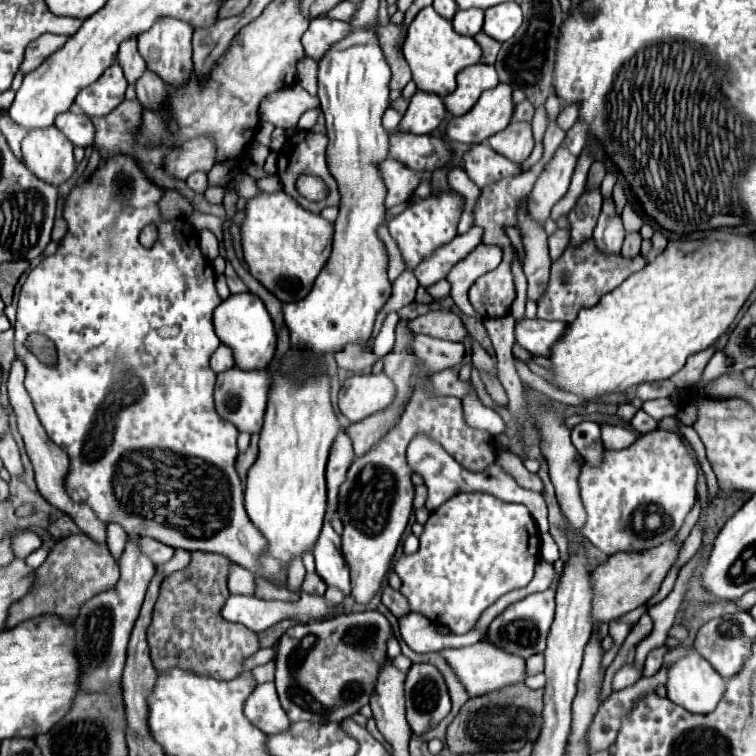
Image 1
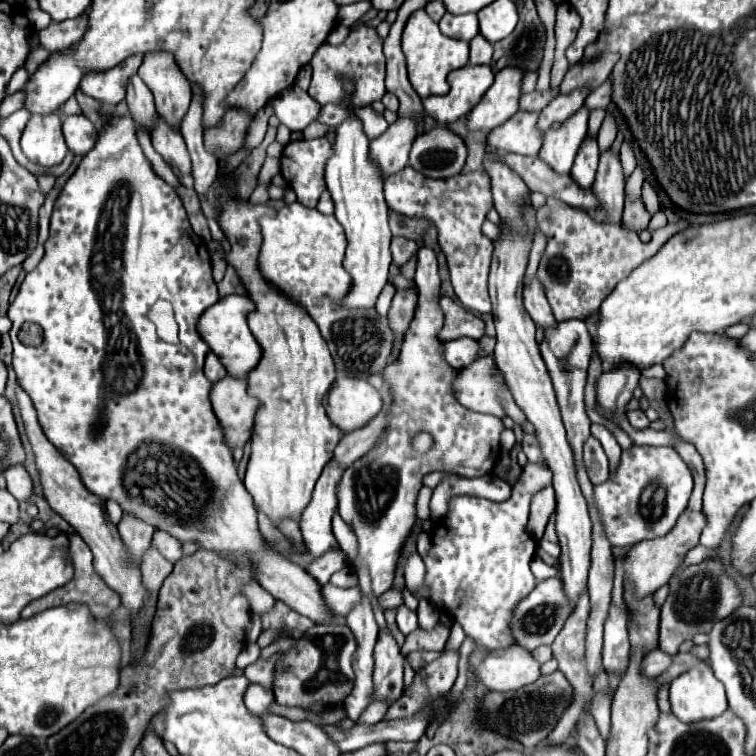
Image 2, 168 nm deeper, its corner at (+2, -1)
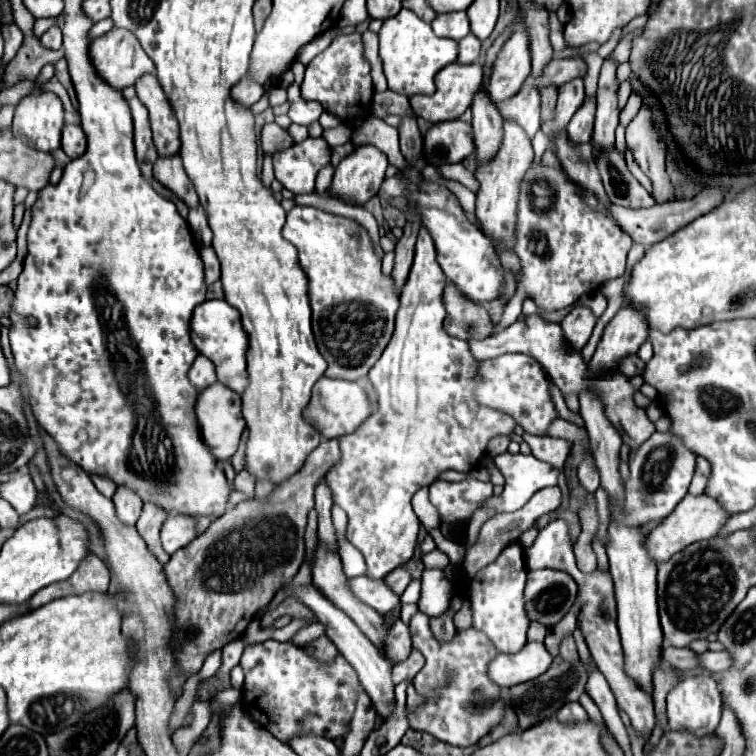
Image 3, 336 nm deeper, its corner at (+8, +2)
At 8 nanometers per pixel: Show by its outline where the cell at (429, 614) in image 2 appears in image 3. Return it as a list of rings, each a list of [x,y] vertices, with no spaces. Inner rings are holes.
[[[418,612],[410,622],[412,646],[426,656],[424,668],[414,676],[414,686],[426,698],[426,704],[414,714],[408,712],[410,728],[428,732],[452,746],[472,746],[504,718],[500,686],[488,678],[488,664],[498,656],[498,650],[484,632],[474,628],[456,632],[450,642],[438,642],[430,632],[428,620],[426,614]],[[448,674],[454,674],[454,678],[450,680]]]

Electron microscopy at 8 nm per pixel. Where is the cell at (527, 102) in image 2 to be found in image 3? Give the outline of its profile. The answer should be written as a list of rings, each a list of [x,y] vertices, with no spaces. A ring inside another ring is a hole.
[[[578,56],[574,58],[562,58],[562,60],[552,60],[546,70],[544,70],[544,76],[540,78],[528,78],[526,82],[532,84],[532,86],[548,86],[548,84],[556,84],[556,86],[562,86],[578,76],[584,76],[586,74],[586,62]]]

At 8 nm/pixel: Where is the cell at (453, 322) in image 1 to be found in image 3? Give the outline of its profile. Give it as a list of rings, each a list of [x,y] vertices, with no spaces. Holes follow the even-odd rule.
[[[454,284],[446,286],[444,292],[446,302],[446,320],[444,328],[450,336],[462,340],[484,340],[486,336],[494,336],[496,324],[490,320],[488,312],[472,300],[466,300]]]

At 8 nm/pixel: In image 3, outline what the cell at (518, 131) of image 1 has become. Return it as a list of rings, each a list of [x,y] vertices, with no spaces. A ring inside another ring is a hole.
[[[524,84],[518,94],[498,104],[498,110],[502,118],[516,120],[530,138],[540,130],[540,94],[530,84]]]

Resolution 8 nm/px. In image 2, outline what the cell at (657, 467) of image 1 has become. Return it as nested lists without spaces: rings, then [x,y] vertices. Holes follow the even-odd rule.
[[[638,447],[622,451],[622,459],[604,483],[594,485],[594,507],[612,547],[632,547],[646,539],[664,537],[686,509],[692,493],[688,465],[672,447]]]

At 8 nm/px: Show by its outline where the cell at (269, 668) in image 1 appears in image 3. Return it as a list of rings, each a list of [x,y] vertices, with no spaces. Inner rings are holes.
[[[316,622],[316,624],[310,624],[310,626],[302,628],[302,630],[294,636],[294,644],[298,644],[298,646],[306,646],[308,642],[320,638],[322,634],[324,634],[324,628],[322,628],[318,622]]]

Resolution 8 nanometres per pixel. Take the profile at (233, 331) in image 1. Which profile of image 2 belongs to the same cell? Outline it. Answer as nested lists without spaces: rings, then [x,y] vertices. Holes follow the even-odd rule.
[[[228,295],[208,307],[208,311],[204,311],[198,321],[200,335],[204,335],[204,341],[210,345],[210,349],[220,355],[224,367],[228,369],[228,375],[232,377],[246,377],[248,371],[252,371],[262,357],[262,347],[248,327],[248,315],[252,311],[256,309],[254,301],[248,295]]]

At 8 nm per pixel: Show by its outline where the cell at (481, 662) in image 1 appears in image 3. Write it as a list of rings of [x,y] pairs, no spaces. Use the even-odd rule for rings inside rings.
[[[528,642],[516,654],[498,654],[490,662],[490,678],[502,688],[512,688],[516,684],[534,680],[546,672],[552,664],[552,656],[542,642]]]

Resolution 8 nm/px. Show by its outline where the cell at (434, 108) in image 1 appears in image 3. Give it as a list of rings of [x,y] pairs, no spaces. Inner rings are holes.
[[[360,146],[336,166],[326,194],[342,198],[354,206],[364,206],[378,194],[386,168],[386,154],[382,154],[376,146]]]

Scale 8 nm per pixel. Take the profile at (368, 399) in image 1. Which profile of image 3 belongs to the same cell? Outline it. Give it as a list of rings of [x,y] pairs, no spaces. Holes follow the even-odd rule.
[[[322,376],[312,390],[312,398],[310,398],[310,404],[306,406],[304,416],[306,420],[310,420],[310,424],[316,424],[320,436],[340,438],[344,434],[354,432],[370,416],[370,402],[366,392],[356,382],[332,380]]]

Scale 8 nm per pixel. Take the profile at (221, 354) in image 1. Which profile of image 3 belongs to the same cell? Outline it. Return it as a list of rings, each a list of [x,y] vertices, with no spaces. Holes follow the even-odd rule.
[[[198,356],[188,372],[188,378],[194,384],[194,388],[198,388],[198,392],[202,392],[204,388],[208,388],[210,384],[216,382],[214,364],[206,356]]]

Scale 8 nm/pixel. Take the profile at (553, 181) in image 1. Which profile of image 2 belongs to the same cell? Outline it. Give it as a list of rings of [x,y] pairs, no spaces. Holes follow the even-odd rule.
[[[582,107],[576,115],[564,121],[560,129],[548,129],[538,157],[558,175],[568,175],[580,149],[580,141],[586,139],[586,129],[588,109]]]

